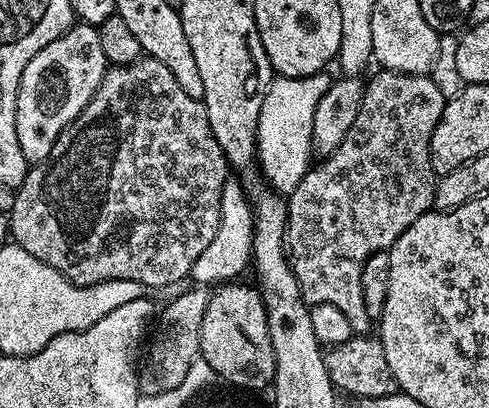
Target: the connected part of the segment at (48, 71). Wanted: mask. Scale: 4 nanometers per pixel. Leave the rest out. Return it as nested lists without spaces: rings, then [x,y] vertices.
[[[75,23],[63,36],[47,43],[39,55],[23,67],[23,79],[17,96],[17,122],[19,147],[30,163],[40,163],[51,155],[55,139],[87,107],[99,83],[105,77],[107,62],[103,46],[99,43],[97,26]]]

